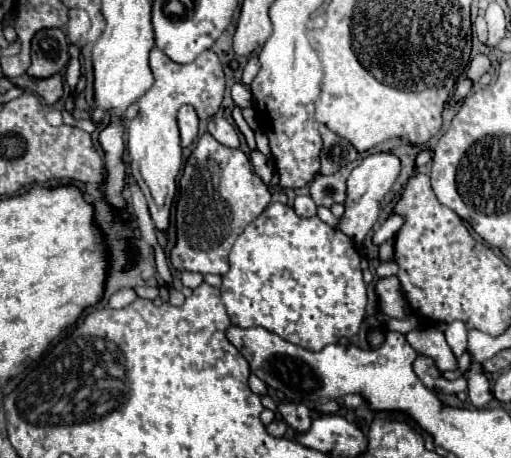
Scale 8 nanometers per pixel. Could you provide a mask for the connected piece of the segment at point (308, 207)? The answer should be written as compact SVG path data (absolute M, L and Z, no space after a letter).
M297 196L293 208L295 208L297 216L301 216L301 218L307 218L307 216L315 216L317 214L317 206L311 200L311 196Z

